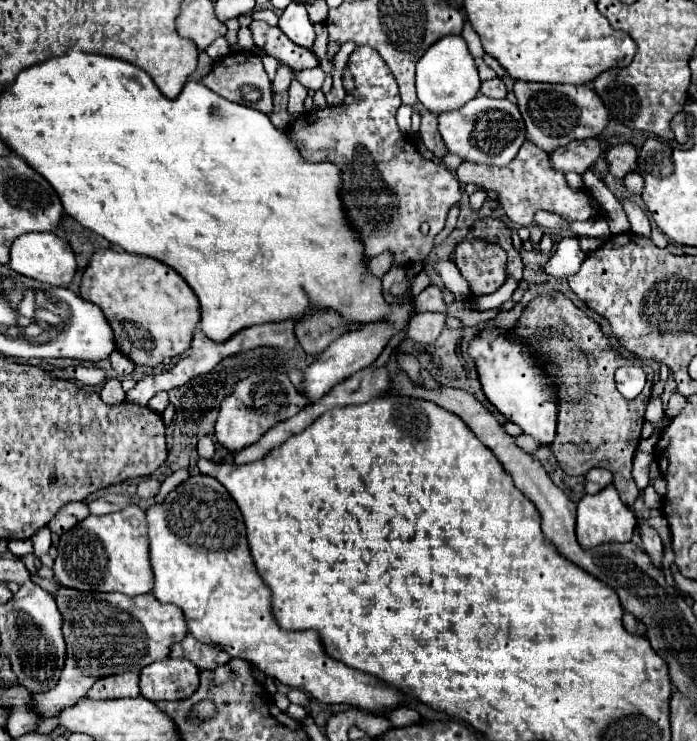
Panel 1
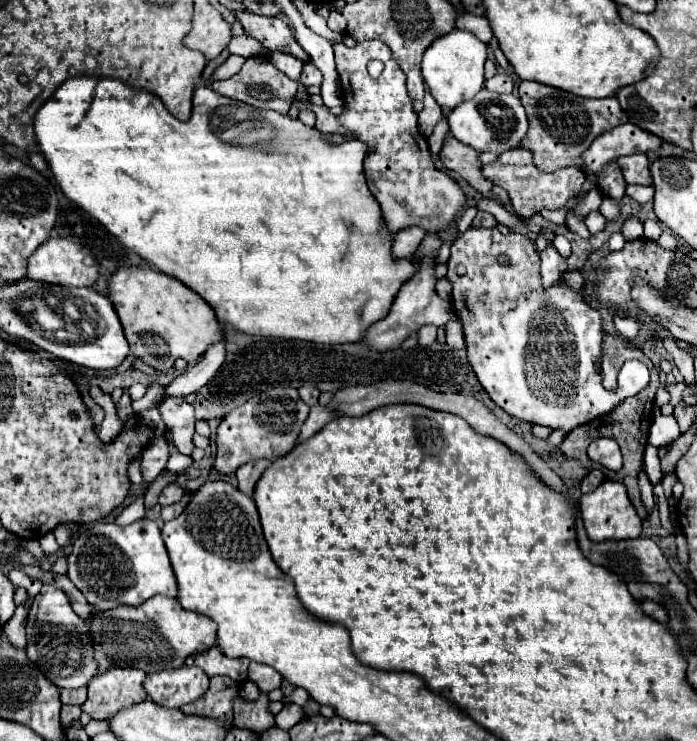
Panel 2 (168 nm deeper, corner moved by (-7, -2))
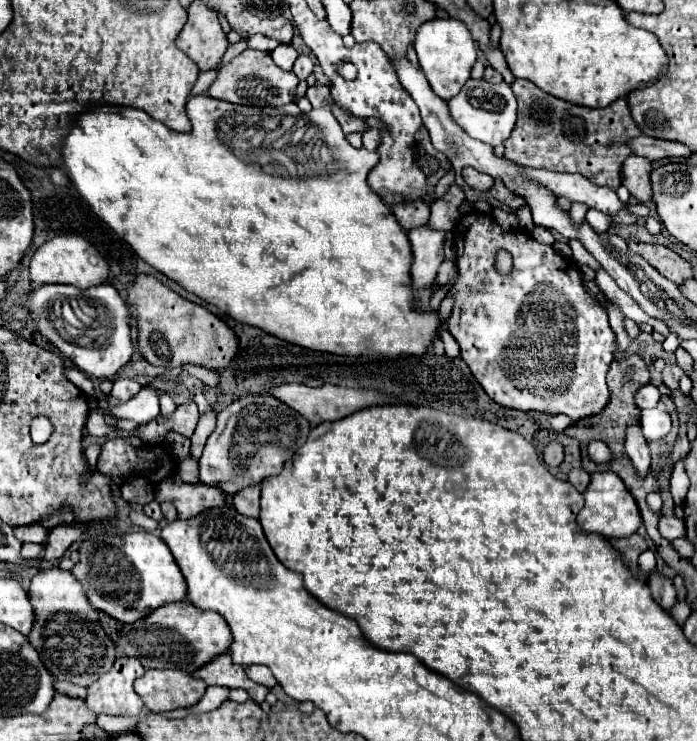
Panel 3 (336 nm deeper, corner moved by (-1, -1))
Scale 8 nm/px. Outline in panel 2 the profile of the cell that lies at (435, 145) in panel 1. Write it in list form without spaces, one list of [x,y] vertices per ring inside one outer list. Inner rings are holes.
[[[450,136],[440,152],[440,160],[448,170],[456,170],[474,190],[482,192],[484,196],[490,194],[494,184],[488,182],[484,174],[480,174],[484,164],[480,162],[480,154],[476,150],[472,150],[470,146],[464,146],[462,142]]]

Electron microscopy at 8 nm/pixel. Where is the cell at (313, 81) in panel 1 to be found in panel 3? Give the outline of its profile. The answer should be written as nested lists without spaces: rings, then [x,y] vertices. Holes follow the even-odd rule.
[[[300,55],[294,63],[294,73],[300,81],[306,81],[306,77],[312,73],[312,61],[308,55]]]

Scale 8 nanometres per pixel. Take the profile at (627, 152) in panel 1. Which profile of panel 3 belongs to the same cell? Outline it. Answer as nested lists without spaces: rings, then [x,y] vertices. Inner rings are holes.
[[[628,155],[624,165],[622,165],[622,175],[624,175],[622,185],[636,199],[640,199],[640,203],[646,203],[652,199],[650,171],[652,171],[650,161],[646,157],[640,157],[640,155]]]

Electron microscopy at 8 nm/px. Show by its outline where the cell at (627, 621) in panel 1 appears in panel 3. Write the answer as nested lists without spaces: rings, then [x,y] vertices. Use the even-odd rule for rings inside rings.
[[[654,571],[654,577],[650,577],[650,581],[648,581],[648,589],[652,591],[652,597],[656,599],[656,603],[664,611],[670,613],[670,609],[676,603],[676,591],[674,591],[672,579],[666,579],[666,577],[662,577],[660,573]]]

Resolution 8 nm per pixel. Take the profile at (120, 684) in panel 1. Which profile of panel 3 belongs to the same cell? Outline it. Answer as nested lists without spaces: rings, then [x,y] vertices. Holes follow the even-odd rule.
[[[118,657],[114,667],[88,687],[86,705],[96,715],[138,717],[144,703],[134,691],[134,681],[144,673],[144,667],[130,657]]]

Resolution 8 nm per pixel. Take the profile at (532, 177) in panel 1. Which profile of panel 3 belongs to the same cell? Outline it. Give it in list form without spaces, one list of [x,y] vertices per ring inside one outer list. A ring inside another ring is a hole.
[[[594,209],[588,211],[588,225],[596,233],[604,233],[610,227],[610,221],[612,221],[612,217],[606,215],[606,213],[600,213],[600,211],[594,211]]]

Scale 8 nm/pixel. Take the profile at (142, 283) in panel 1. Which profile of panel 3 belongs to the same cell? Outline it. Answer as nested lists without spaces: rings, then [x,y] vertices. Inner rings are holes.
[[[142,273],[134,283],[126,285],[126,303],[130,313],[136,315],[136,339],[140,353],[154,367],[172,369],[184,363],[194,363],[216,371],[226,369],[236,355],[238,339],[222,319],[206,307],[180,297],[152,275]]]

